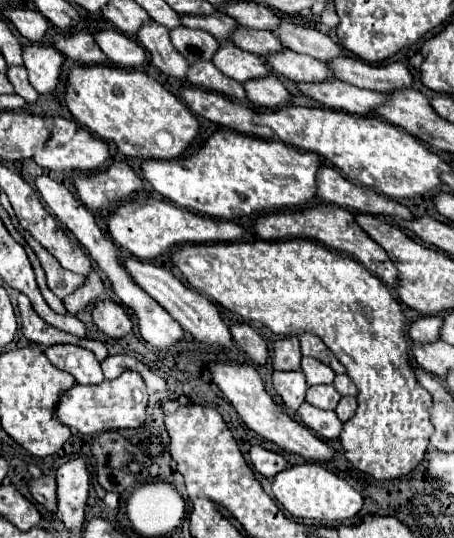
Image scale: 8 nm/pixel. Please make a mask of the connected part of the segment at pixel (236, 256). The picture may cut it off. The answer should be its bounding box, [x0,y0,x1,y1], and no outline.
[170,239,434,481]

